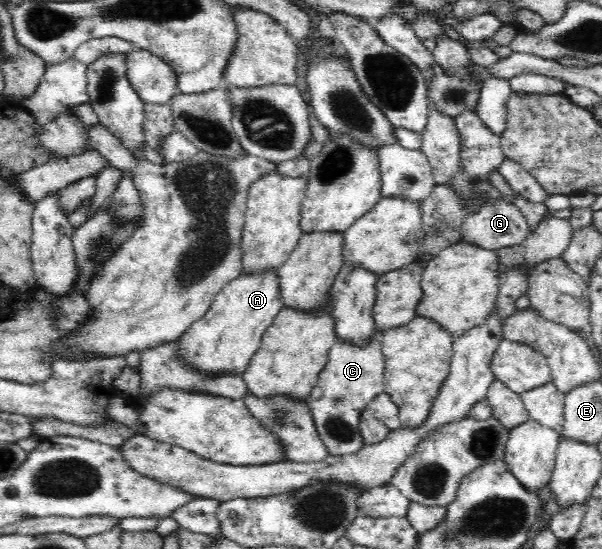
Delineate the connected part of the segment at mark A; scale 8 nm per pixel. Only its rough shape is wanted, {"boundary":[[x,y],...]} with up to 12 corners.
{"boundary":[[278,271],[242,273],[178,337],[178,358],[243,374],[283,308]]}

